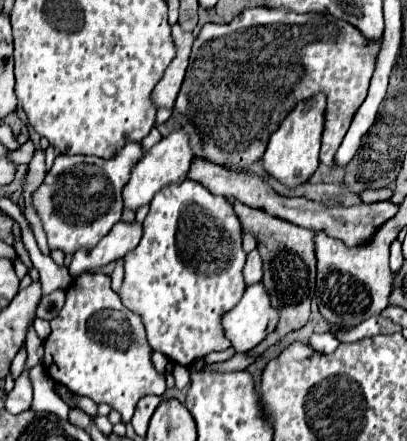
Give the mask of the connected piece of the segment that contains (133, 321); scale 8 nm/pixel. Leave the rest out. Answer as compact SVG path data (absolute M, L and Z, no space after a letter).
M85 272L73 280L73 284L67 288L65 306L59 316L51 320L51 334L43 346L43 366L55 382L65 384L69 390L73 390L73 394L87 396L97 404L105 402L113 406L113 410L123 416L125 424L129 424L139 398L165 392L165 374L157 374L151 364L151 346L147 344L141 318L119 302L117 292L111 290L111 278L107 274Z

